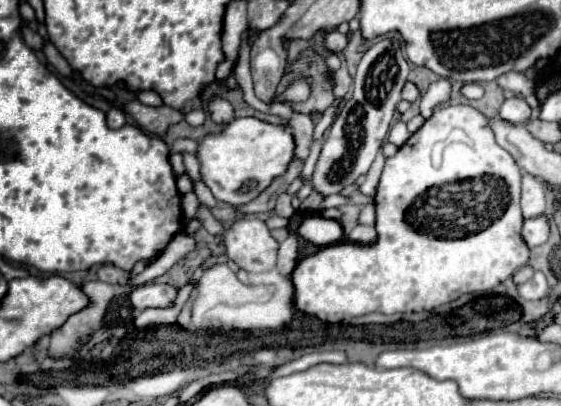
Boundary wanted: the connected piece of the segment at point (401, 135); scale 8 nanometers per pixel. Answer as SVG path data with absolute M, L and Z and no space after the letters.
M397 122L395 126L391 127L389 138L387 138L387 140L393 144L397 144L397 146L403 146L410 135L406 124L403 124L403 122Z

